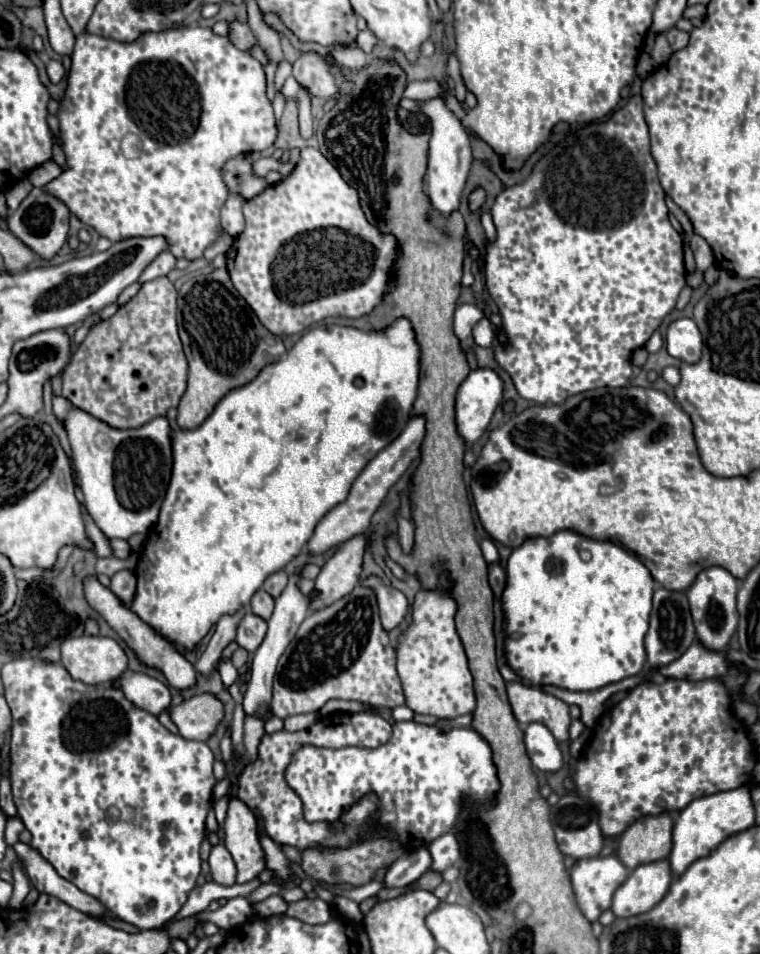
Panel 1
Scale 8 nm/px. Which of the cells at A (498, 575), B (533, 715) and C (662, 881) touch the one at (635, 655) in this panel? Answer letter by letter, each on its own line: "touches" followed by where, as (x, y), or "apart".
A: touches (505, 585)
B: touches (529, 685)
C: apart

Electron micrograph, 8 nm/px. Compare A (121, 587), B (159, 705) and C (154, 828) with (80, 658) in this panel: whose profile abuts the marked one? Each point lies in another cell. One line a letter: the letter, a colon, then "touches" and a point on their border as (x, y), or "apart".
A: apart
B: touches (119, 676)
C: touches (81, 680)

